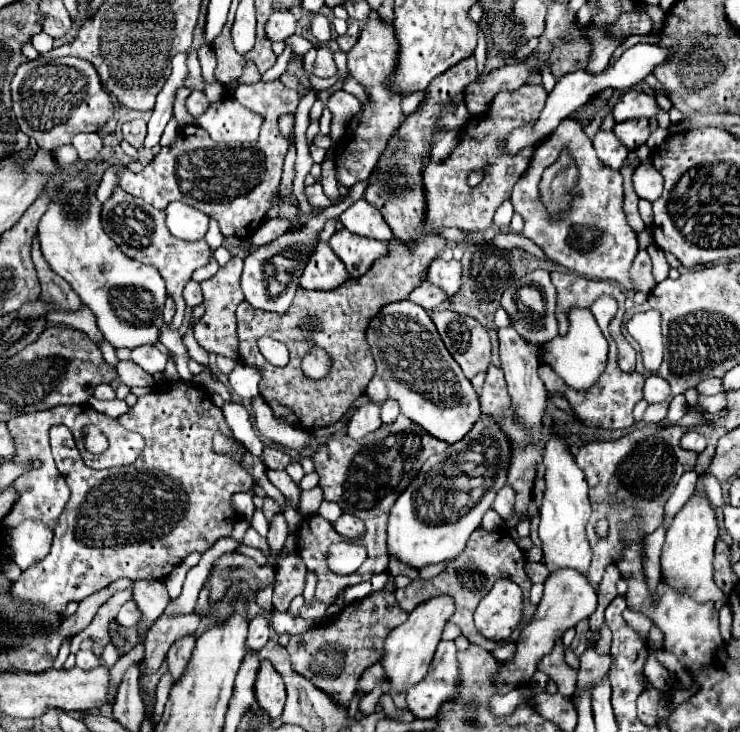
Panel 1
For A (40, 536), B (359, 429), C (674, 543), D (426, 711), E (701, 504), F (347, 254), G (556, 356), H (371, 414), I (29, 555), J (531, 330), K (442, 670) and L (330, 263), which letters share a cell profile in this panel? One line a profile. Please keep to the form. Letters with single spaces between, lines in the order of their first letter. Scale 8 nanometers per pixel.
A I
B H
C E
D K
F
G
J
L

